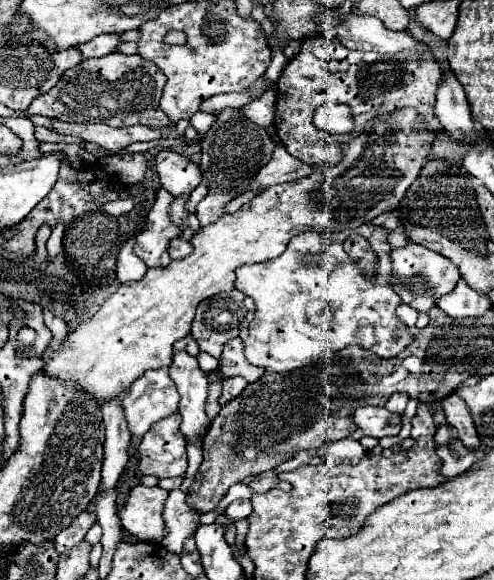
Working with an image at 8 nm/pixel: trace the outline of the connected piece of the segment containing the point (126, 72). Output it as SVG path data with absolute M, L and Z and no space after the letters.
M108 53L98 59L84 59L68 69L52 91L38 95L26 111L16 111L16 117L44 115L68 119L72 123L106 123L110 127L146 125L160 129L170 125L170 119L158 105L164 83L164 73L140 55Z

